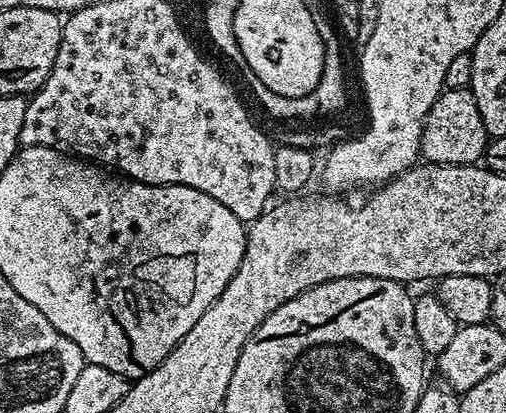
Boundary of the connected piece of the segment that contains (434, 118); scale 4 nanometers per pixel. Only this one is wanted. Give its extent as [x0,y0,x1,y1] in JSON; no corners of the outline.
[419,89,489,166]

